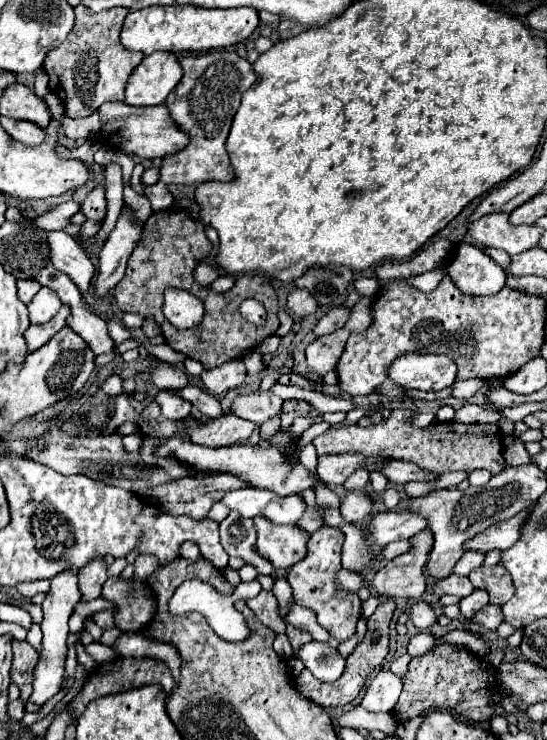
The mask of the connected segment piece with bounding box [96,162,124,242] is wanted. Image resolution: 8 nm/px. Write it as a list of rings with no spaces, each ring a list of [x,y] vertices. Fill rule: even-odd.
[[[110,162],[104,166],[104,174],[106,174],[106,200],[108,200],[108,214],[106,220],[102,224],[102,230],[96,234],[98,242],[104,242],[106,236],[110,234],[110,230],[116,226],[116,220],[120,216],[120,210],[124,206],[122,200],[122,170],[116,162]]]

